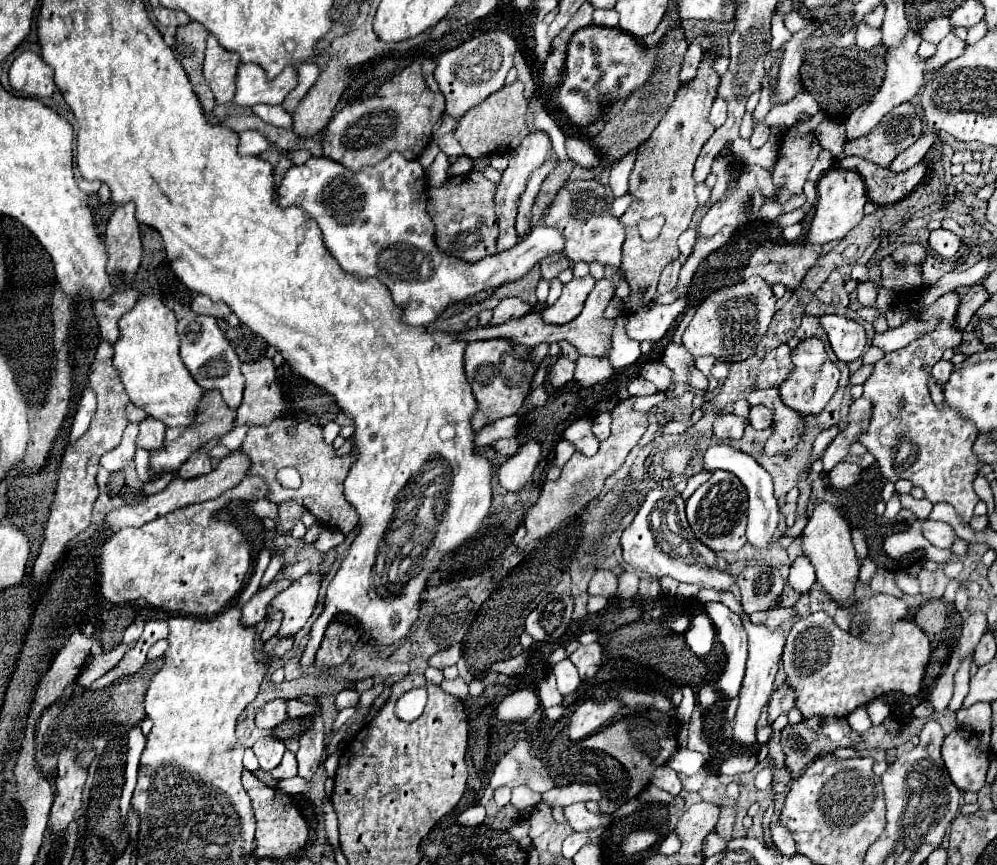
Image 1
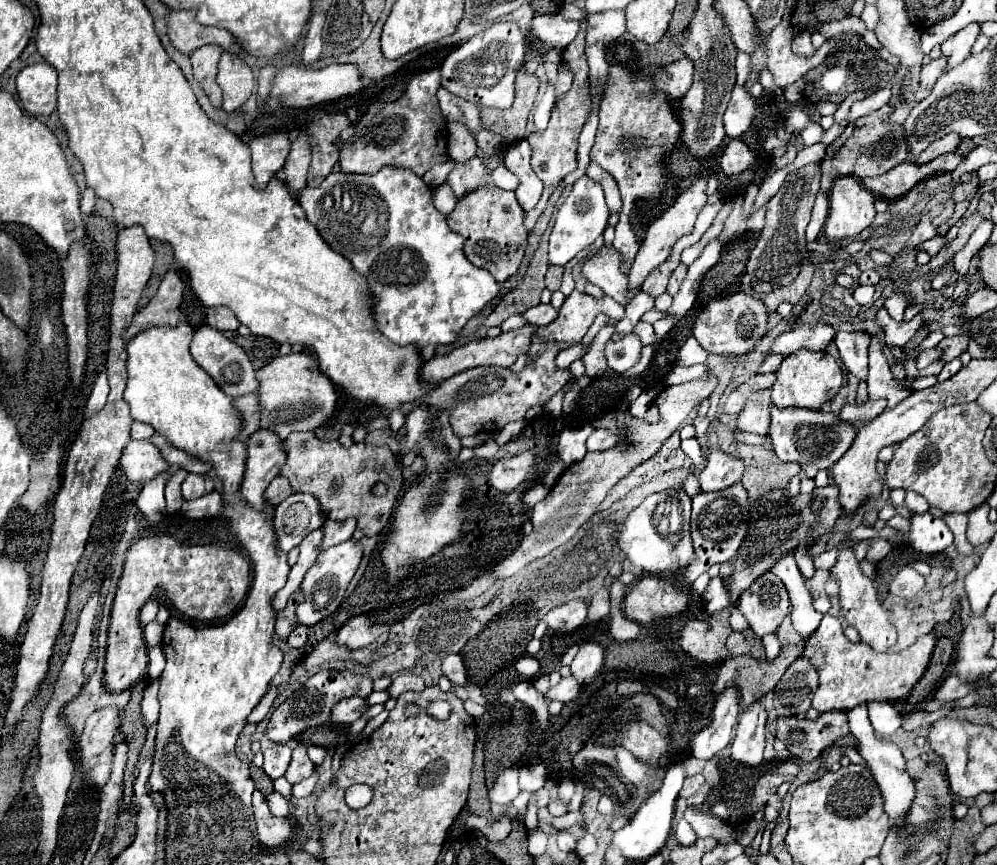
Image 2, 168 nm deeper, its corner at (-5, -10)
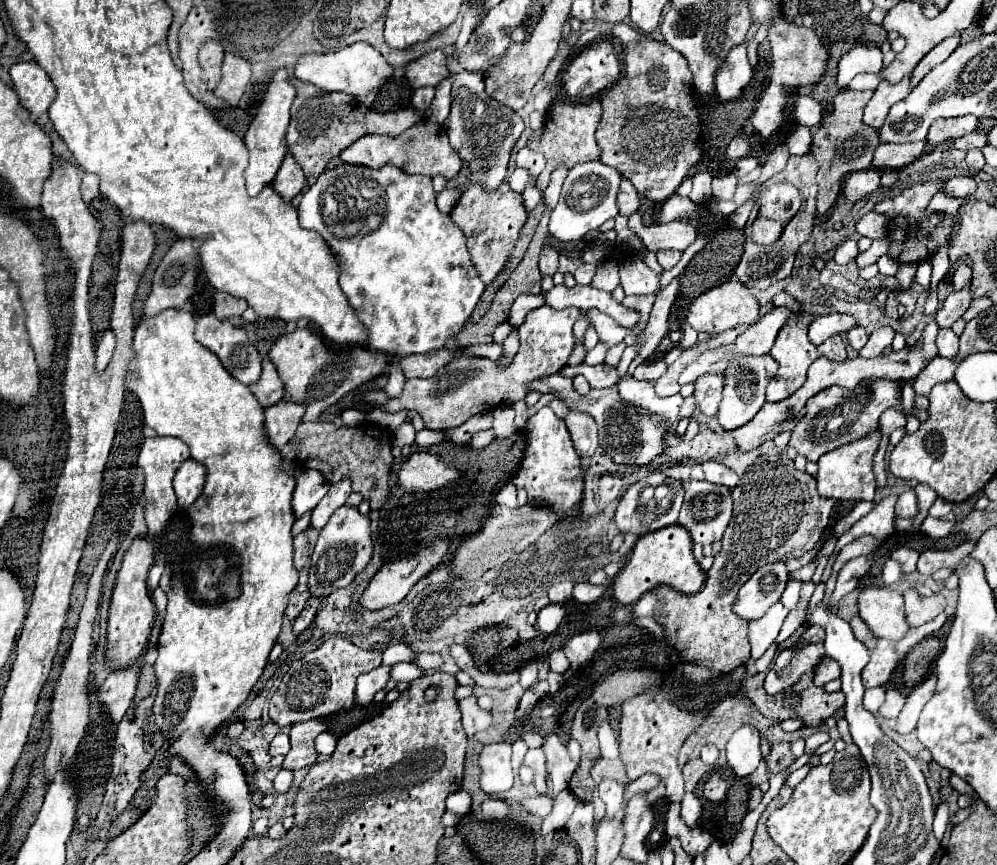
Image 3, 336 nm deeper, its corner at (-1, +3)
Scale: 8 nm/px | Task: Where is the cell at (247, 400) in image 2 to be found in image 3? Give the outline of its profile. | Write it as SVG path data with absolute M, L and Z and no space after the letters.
M268 358L262 360L262 376L260 376L260 380L256 384L250 384L248 388L258 398L262 408L274 406L284 396L282 382L280 382L280 378L278 378L278 374L274 370L274 364Z

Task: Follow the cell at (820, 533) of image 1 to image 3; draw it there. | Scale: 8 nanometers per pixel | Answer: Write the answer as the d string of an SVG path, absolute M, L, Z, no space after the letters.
M858 586L858 610L860 618L868 624L868 628L882 638L898 640L906 634L908 626L902 610L902 594L878 588L878 586Z

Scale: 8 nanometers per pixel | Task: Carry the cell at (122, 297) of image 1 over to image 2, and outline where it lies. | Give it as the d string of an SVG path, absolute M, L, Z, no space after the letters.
M172 267L164 275L152 301L142 311L138 311L134 315L132 325L124 333L124 341L130 341L134 335L138 335L150 327L160 327L160 325L174 327L178 323L178 317L180 317L180 305L182 305L184 289L186 289L186 285L182 281L178 269Z

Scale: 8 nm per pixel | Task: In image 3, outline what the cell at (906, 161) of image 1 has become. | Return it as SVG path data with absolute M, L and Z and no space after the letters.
M962 116L962 118L938 118L928 130L928 142L940 144L950 138L960 138L964 134L974 132L978 126L978 118Z

